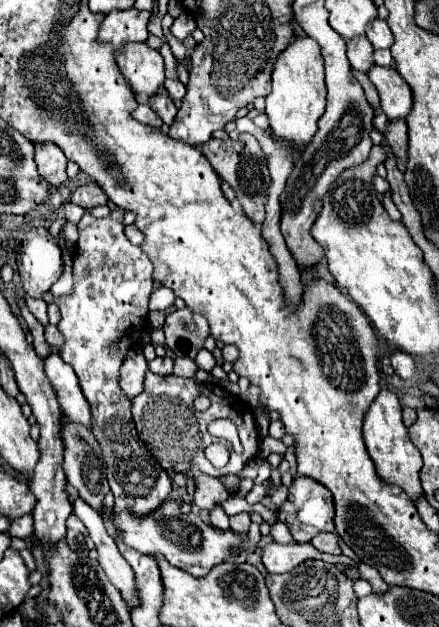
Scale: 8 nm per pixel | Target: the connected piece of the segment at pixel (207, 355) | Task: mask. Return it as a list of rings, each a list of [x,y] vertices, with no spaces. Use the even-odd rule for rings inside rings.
[[[202,349],[198,355],[196,355],[196,365],[200,367],[200,369],[204,369],[204,371],[212,371],[214,369],[214,365],[216,365],[216,359],[214,359],[214,355],[210,353],[210,351],[206,351],[206,349]]]

